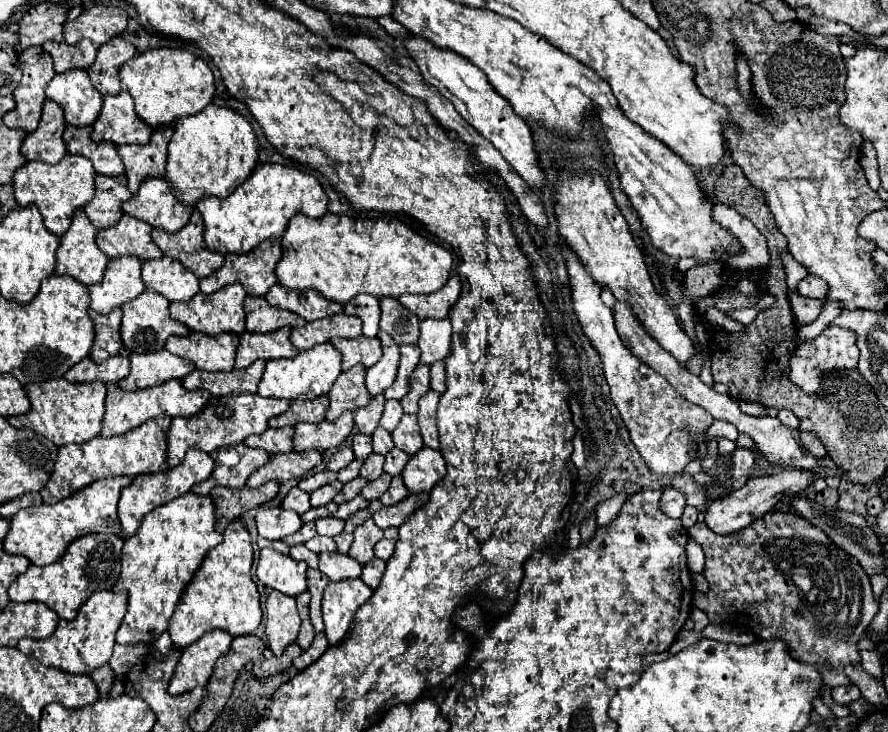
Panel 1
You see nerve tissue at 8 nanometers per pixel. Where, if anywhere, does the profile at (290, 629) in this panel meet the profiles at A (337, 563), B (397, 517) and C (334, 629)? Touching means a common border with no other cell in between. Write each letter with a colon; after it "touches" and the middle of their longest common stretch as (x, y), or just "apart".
A: apart
B: apart
C: apart

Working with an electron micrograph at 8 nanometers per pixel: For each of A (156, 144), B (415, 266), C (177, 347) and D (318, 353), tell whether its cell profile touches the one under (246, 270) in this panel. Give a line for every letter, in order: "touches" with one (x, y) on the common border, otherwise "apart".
A: apart
B: touches (278, 261)
C: apart
D: apart

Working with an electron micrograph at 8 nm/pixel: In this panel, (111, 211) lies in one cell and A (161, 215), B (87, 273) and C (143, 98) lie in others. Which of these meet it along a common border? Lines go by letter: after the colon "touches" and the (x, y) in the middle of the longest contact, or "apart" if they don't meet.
A: touches (123, 202)
B: touches (89, 219)
C: apart

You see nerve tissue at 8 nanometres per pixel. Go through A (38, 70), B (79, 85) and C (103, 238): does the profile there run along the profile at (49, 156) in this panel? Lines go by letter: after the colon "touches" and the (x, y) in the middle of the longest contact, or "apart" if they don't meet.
A: touches (39, 118)
B: touches (61, 107)
C: apart

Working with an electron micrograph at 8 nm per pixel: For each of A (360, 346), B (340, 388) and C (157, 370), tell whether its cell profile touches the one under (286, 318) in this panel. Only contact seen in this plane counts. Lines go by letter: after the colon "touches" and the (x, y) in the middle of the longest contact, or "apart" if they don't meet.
A: apart
B: apart
C: apart

